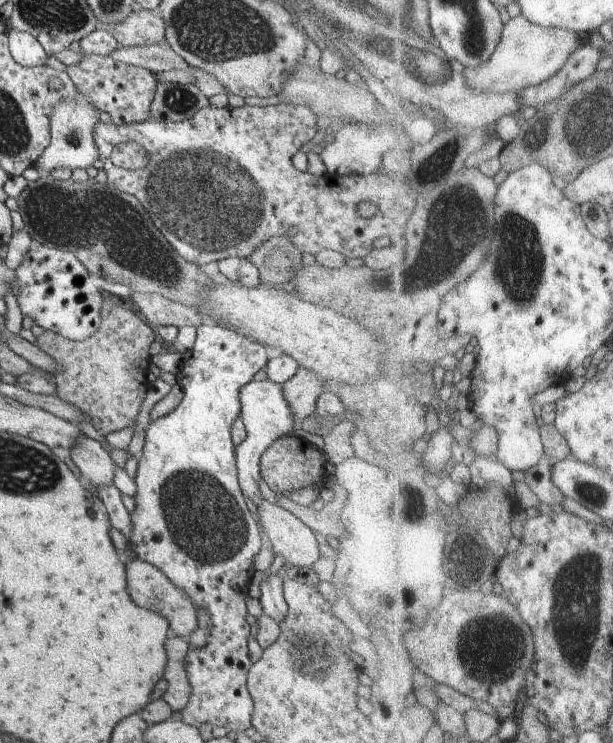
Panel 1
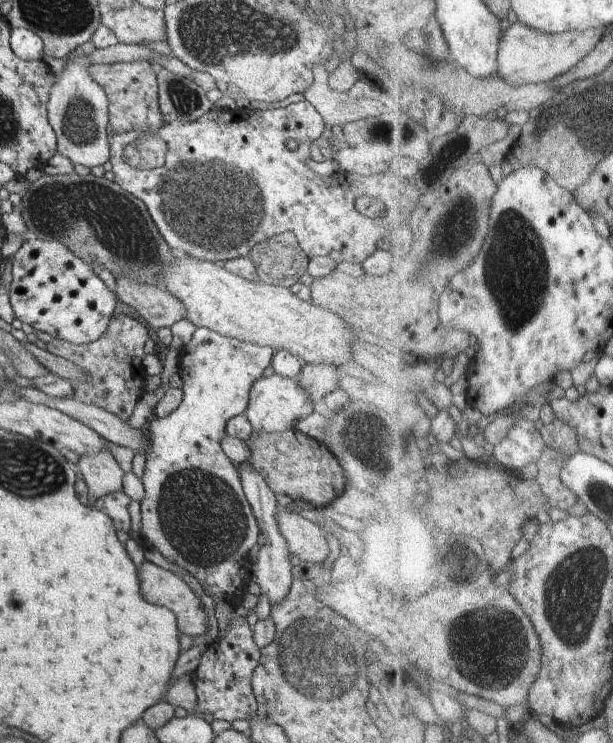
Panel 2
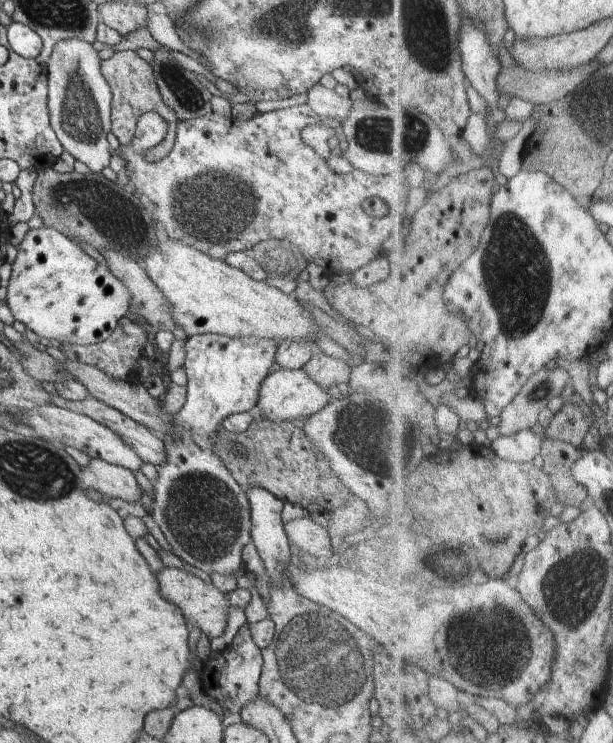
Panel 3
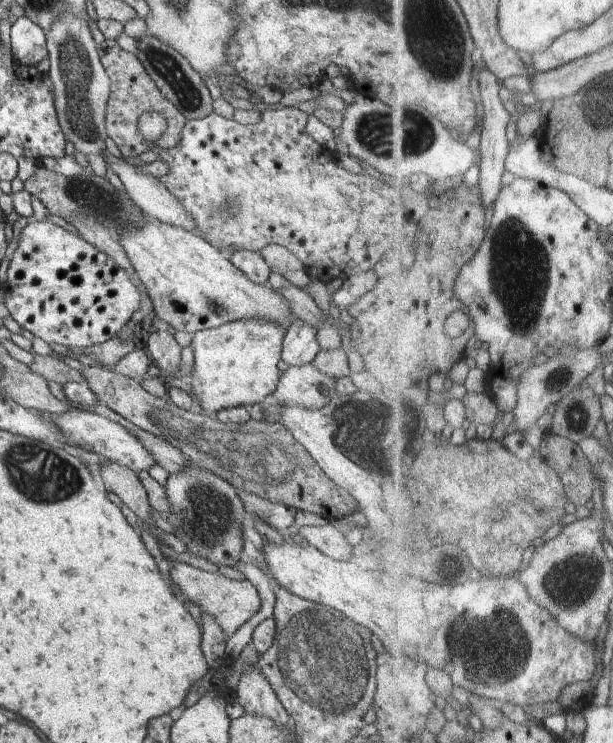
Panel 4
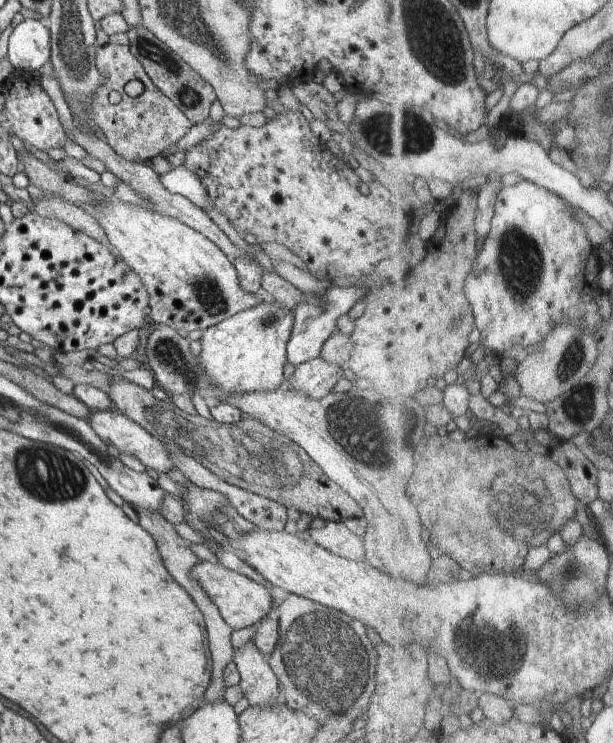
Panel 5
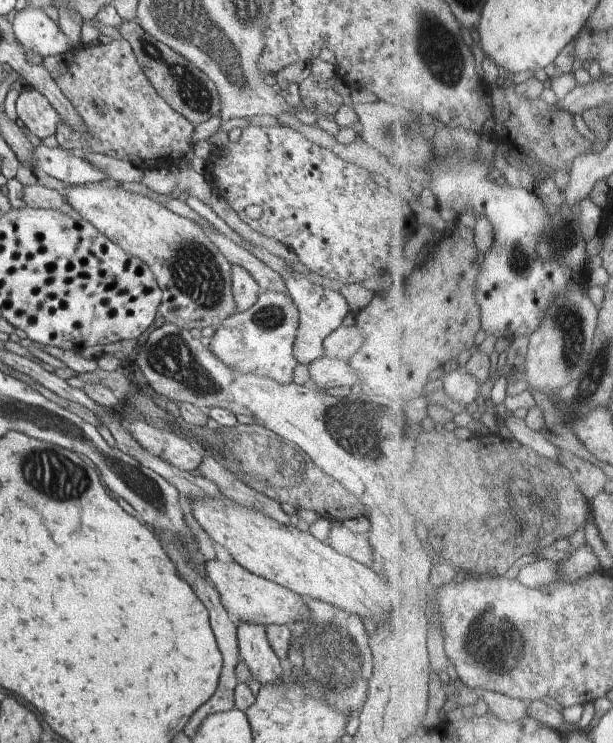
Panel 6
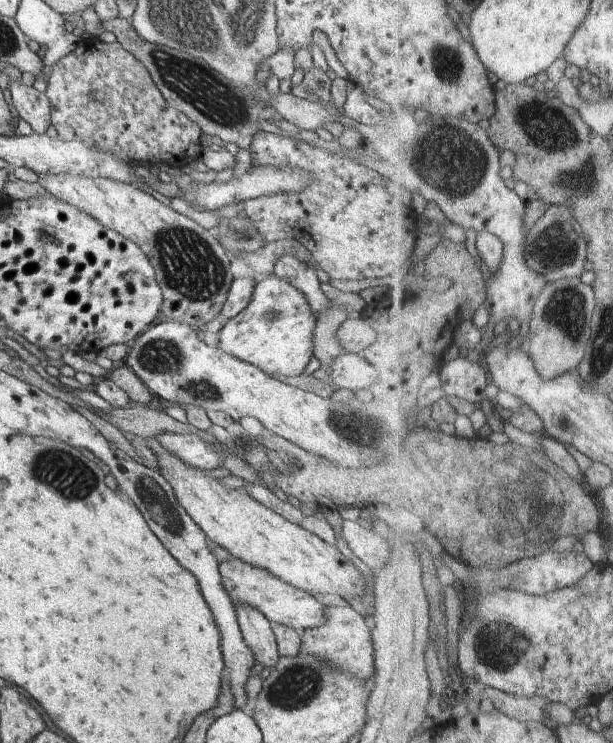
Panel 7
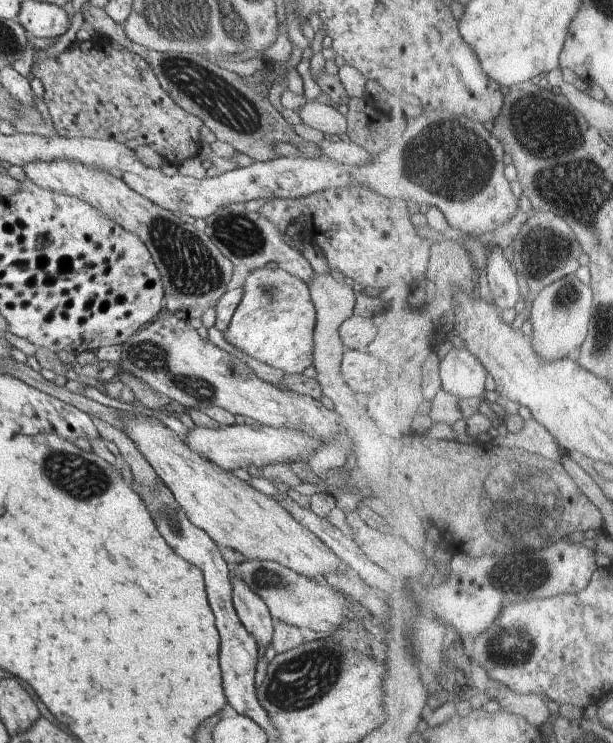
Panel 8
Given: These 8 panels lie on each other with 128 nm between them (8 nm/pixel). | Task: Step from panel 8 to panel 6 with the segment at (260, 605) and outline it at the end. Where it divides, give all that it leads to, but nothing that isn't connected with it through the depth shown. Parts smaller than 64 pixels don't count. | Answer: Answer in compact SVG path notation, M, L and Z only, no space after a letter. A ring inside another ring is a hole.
M237 623L237 649L239 657L248 665L249 671L252 674L252 680L257 680L261 686L268 684L276 684L278 680L282 680L282 675L285 672L280 667L280 660L276 658L276 654L272 652L266 631L263 625L250 623Z

